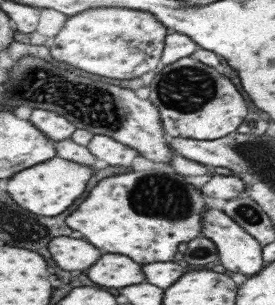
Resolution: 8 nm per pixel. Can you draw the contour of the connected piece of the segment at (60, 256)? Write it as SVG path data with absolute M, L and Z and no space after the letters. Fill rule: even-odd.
M60 236L50 242L50 250L56 258L56 262L64 270L88 270L102 258L102 250L94 248L86 240L70 238L70 236Z

